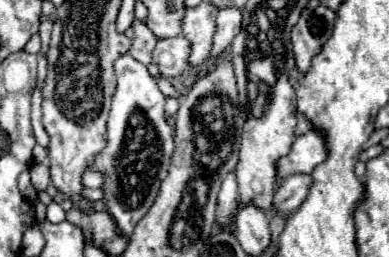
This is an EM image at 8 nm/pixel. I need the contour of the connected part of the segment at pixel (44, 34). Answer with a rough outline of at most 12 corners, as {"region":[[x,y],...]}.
{"region":[[53,22],[41,23],[38,34],[42,41],[41,53],[49,49]]}

